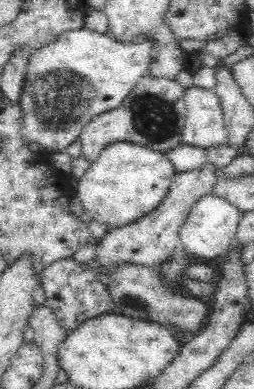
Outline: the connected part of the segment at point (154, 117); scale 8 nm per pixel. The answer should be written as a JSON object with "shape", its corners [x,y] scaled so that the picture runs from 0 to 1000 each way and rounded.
{"shape":[[[571,193],[539,208],[520,239],[476,265],[472,275],[382,296],[323,337],[307,360],[319,362],[323,401],[354,419],[382,411],[398,388],[433,370],[488,362],[520,365],[559,378],[657,396],[673,383],[717,368],[717,339],[732,316],[732,262],[724,237],[732,231],[693,213],[689,203],[657,206],[610,201],[598,193]]]}

